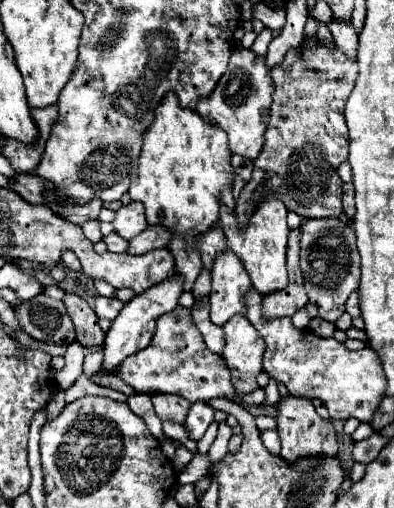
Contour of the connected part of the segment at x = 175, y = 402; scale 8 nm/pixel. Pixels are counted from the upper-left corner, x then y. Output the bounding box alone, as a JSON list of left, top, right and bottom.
[152,394,190,424]

